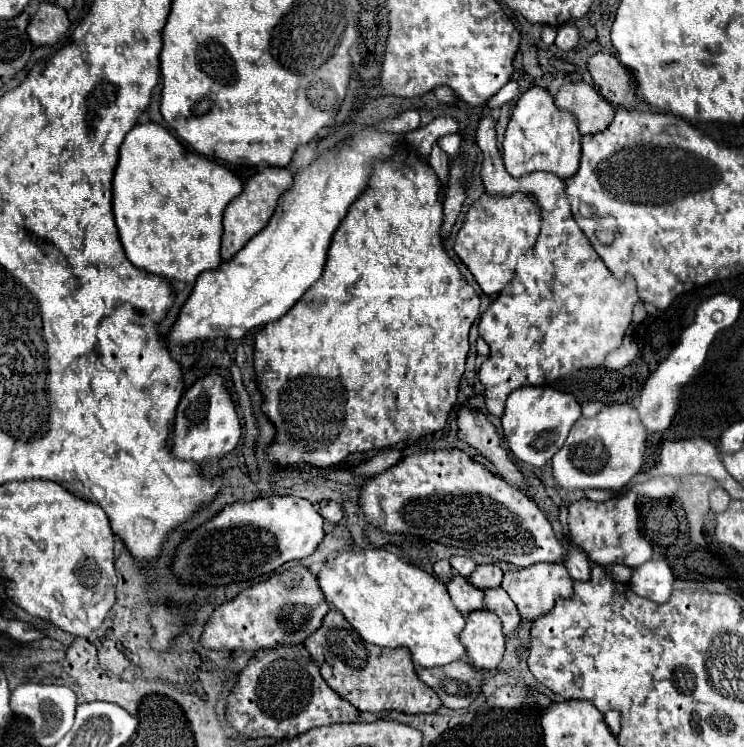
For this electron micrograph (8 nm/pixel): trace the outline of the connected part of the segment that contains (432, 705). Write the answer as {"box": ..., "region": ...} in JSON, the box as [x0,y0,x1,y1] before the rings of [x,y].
{"box":[305,610,441,714],"region":[[[329,610],[329,614],[323,618],[323,626],[307,636],[305,648],[319,666],[323,680],[359,712],[401,710],[409,714],[431,714],[441,706],[437,694],[417,678],[407,648],[379,648],[363,642],[339,610]]]}

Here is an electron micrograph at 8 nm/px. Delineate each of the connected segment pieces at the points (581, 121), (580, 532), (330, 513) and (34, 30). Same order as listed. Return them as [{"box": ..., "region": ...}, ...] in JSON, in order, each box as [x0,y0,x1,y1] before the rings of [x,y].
[{"box":[555,82,613,134],"region":[[[567,82],[555,94],[557,110],[565,110],[577,118],[581,134],[605,130],[613,118],[613,108],[587,82]]]},{"box":[569,490,651,568],"region":[[[629,490],[627,494],[607,500],[607,502],[593,502],[593,500],[577,500],[569,504],[569,530],[571,538],[581,546],[593,564],[615,566],[625,564],[637,568],[651,560],[651,544],[641,538],[639,534],[639,518],[637,518],[637,492]]]},{"box":[319,502,343,522],"region":[[[321,502],[319,504],[319,514],[327,520],[327,522],[339,522],[343,518],[343,510],[337,502]]]},{"box":[27,2,69,46],"region":[[[39,2],[37,10],[31,14],[27,34],[35,46],[57,44],[67,32],[69,18],[61,6],[51,6],[49,2]]]}]

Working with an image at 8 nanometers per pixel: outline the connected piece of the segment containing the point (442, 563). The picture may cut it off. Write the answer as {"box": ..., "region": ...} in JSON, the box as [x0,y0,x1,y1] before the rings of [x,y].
{"box":[433,560,453,582],"region":[[[439,560],[439,562],[435,562],[433,570],[435,570],[435,574],[439,576],[439,580],[443,580],[443,582],[447,582],[447,580],[453,578],[453,568],[451,568],[449,560]]]}

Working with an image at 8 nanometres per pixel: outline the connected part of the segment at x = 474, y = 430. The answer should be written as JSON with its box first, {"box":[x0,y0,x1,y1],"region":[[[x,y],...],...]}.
{"box":[457,408,531,494],"region":[[[457,408],[457,422],[461,440],[477,448],[495,466],[497,474],[503,476],[511,486],[531,494],[527,478],[515,464],[515,460],[509,456],[507,448],[503,448],[495,426],[481,412],[471,408]]]}

